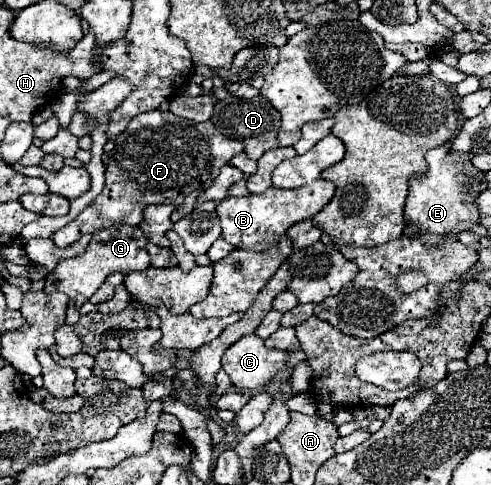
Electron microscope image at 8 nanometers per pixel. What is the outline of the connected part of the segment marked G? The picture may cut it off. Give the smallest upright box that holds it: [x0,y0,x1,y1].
[45,226,151,308]

